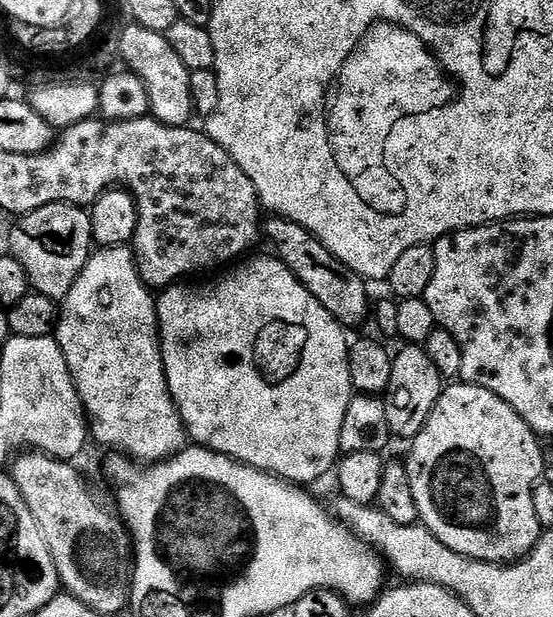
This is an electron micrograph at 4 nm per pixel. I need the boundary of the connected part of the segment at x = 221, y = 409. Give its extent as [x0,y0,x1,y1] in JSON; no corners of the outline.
[156,256,355,484]

